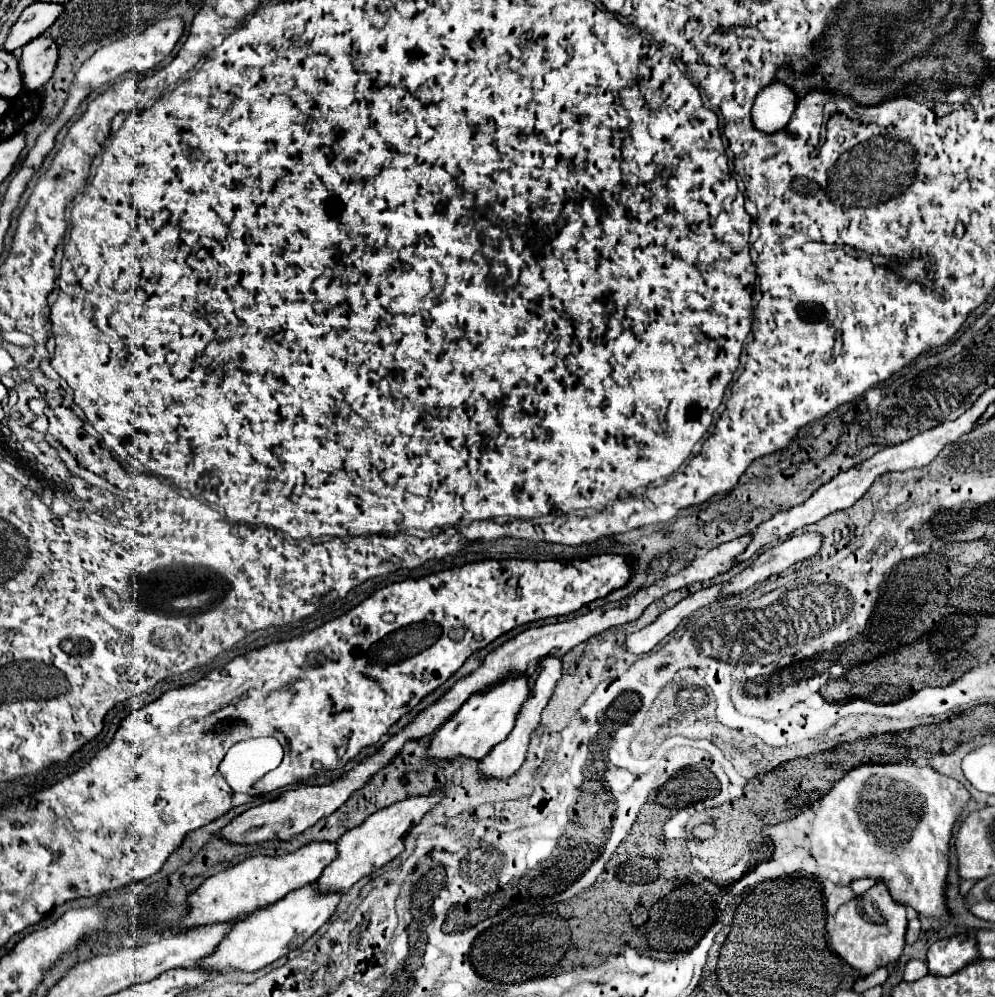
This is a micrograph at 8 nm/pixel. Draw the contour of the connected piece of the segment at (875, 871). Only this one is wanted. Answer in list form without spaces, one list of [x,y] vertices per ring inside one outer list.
[[[911,760],[855,766],[853,772],[847,772],[843,778],[839,778],[829,788],[829,792],[811,806],[813,820],[807,838],[811,842],[811,856],[817,860],[817,874],[837,886],[849,886],[859,878],[883,880],[897,902],[911,906],[921,916],[949,920],[943,896],[945,876],[949,870],[947,842],[951,838],[951,828],[967,800],[969,792],[961,782],[939,774],[929,766],[917,766]]]

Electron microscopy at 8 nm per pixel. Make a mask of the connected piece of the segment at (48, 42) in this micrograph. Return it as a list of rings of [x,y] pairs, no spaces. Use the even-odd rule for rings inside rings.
[[[39,36],[23,46],[21,56],[21,72],[25,90],[41,88],[53,74],[59,58],[59,48],[53,38]]]

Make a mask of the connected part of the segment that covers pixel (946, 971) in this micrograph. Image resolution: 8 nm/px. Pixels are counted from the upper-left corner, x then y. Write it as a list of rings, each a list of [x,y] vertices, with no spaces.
[[[957,934],[931,944],[927,950],[929,974],[951,976],[979,958],[977,940],[969,934]]]

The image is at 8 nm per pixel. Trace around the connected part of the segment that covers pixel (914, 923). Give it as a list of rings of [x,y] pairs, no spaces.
[[[913,918],[908,921],[907,931],[905,935],[906,943],[913,944],[921,932],[921,924],[918,918]]]

